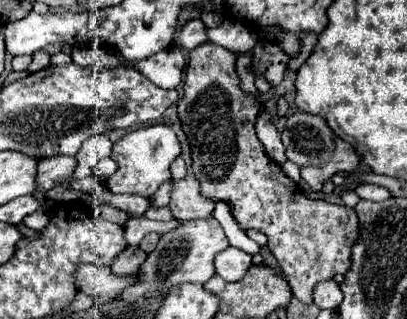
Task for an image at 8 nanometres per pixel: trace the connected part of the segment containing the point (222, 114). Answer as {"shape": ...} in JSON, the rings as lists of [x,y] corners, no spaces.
{"shape":[[[211,41],[191,51],[185,69],[185,95],[179,101],[179,119],[193,149],[193,173],[201,183],[201,193],[209,199],[223,199],[233,205],[233,215],[241,229],[259,229],[269,239],[293,295],[303,303],[313,303],[313,287],[319,281],[347,273],[351,267],[351,247],[359,225],[355,211],[345,205],[307,199],[277,163],[273,163],[255,135],[255,121],[261,105],[239,87],[235,53]]]}

